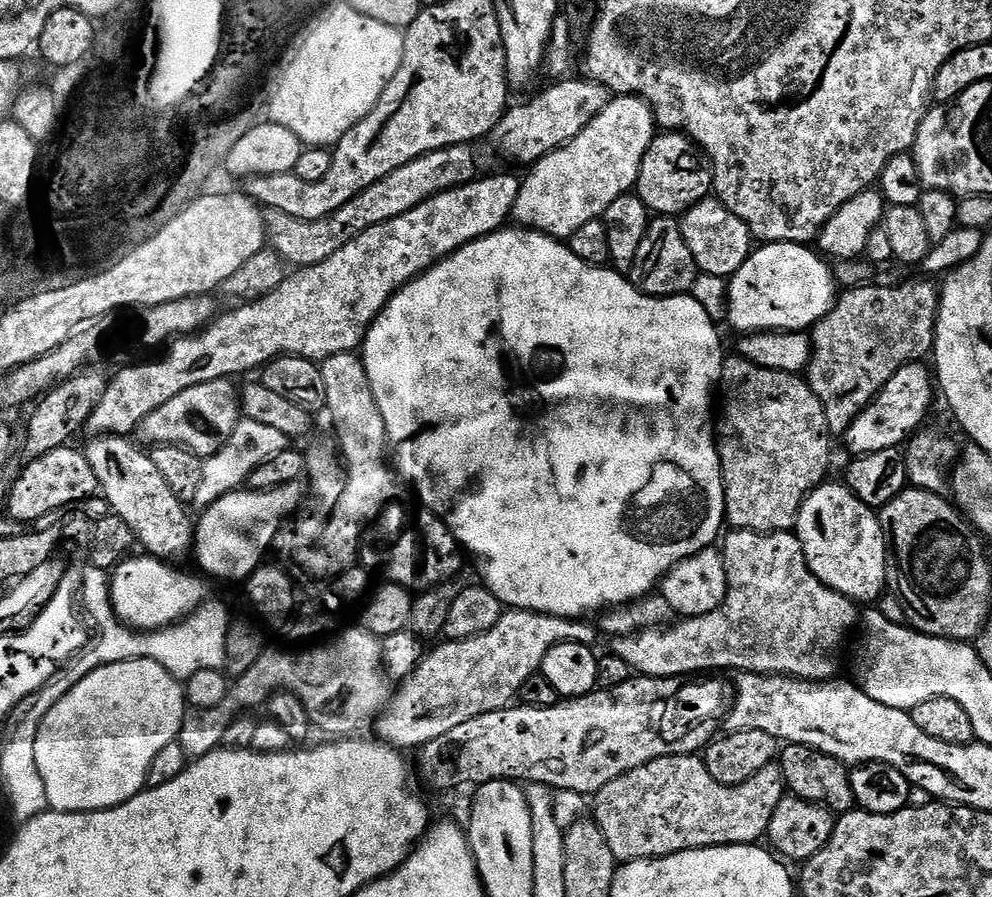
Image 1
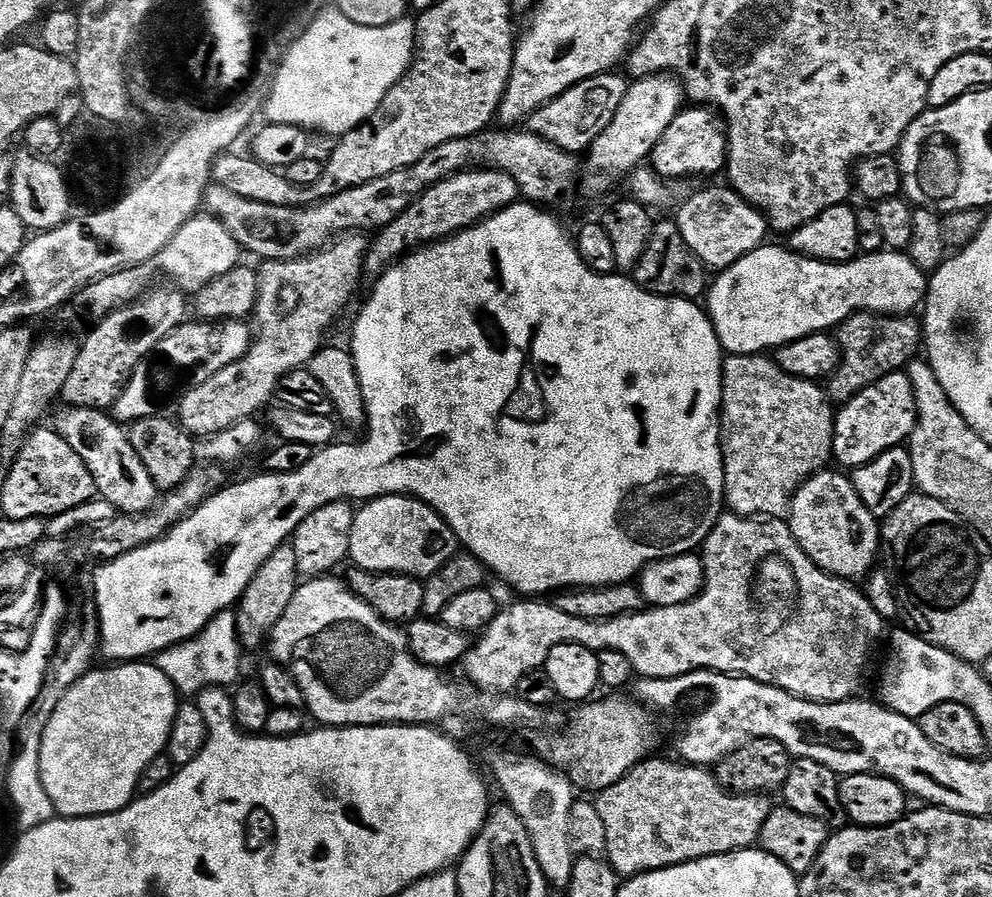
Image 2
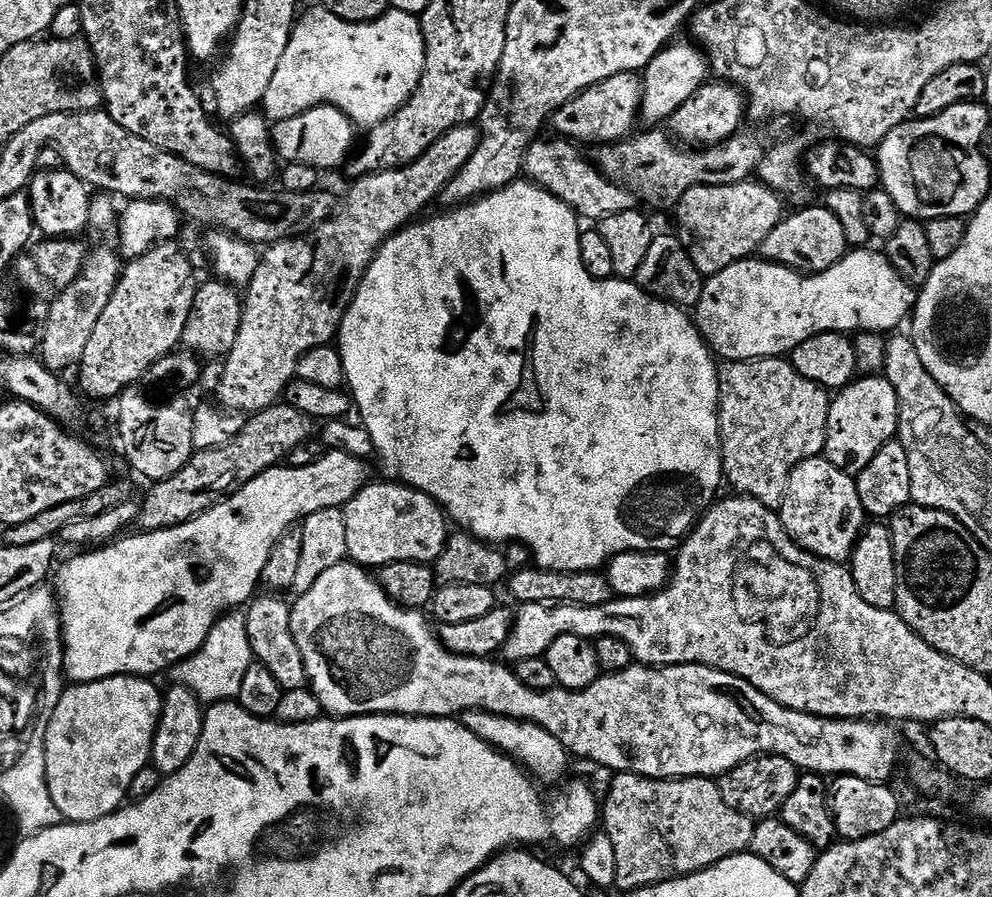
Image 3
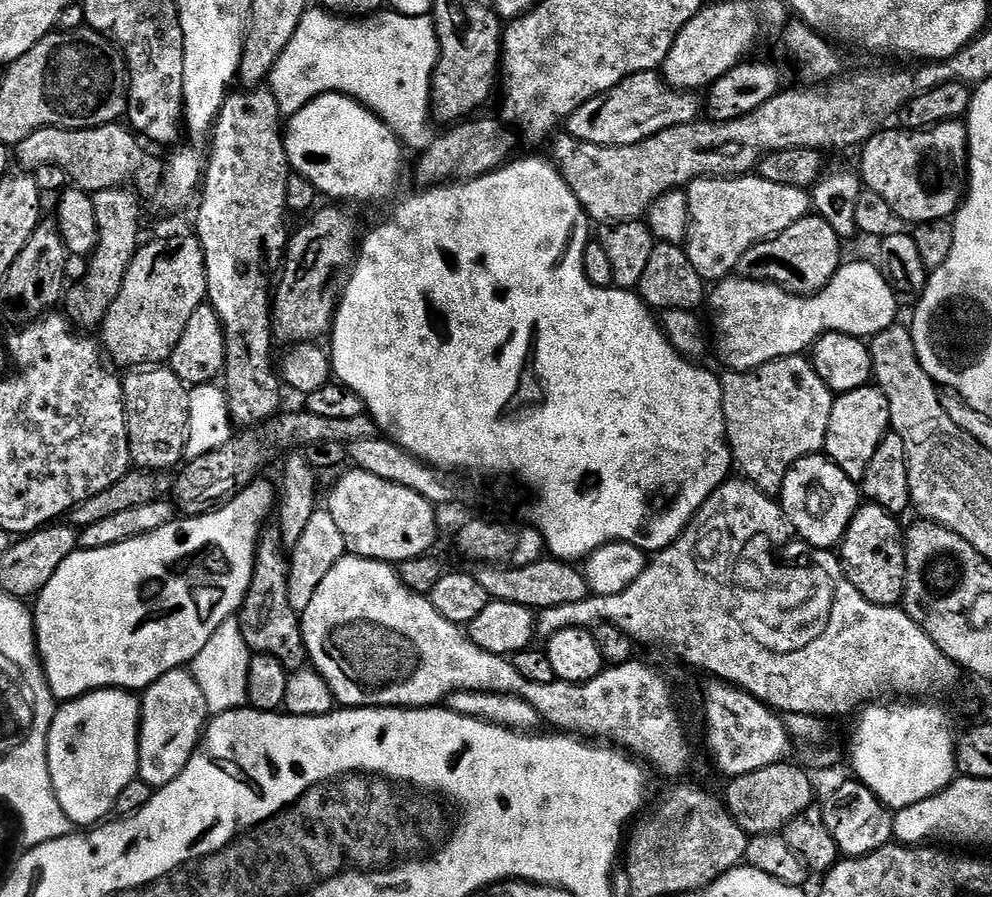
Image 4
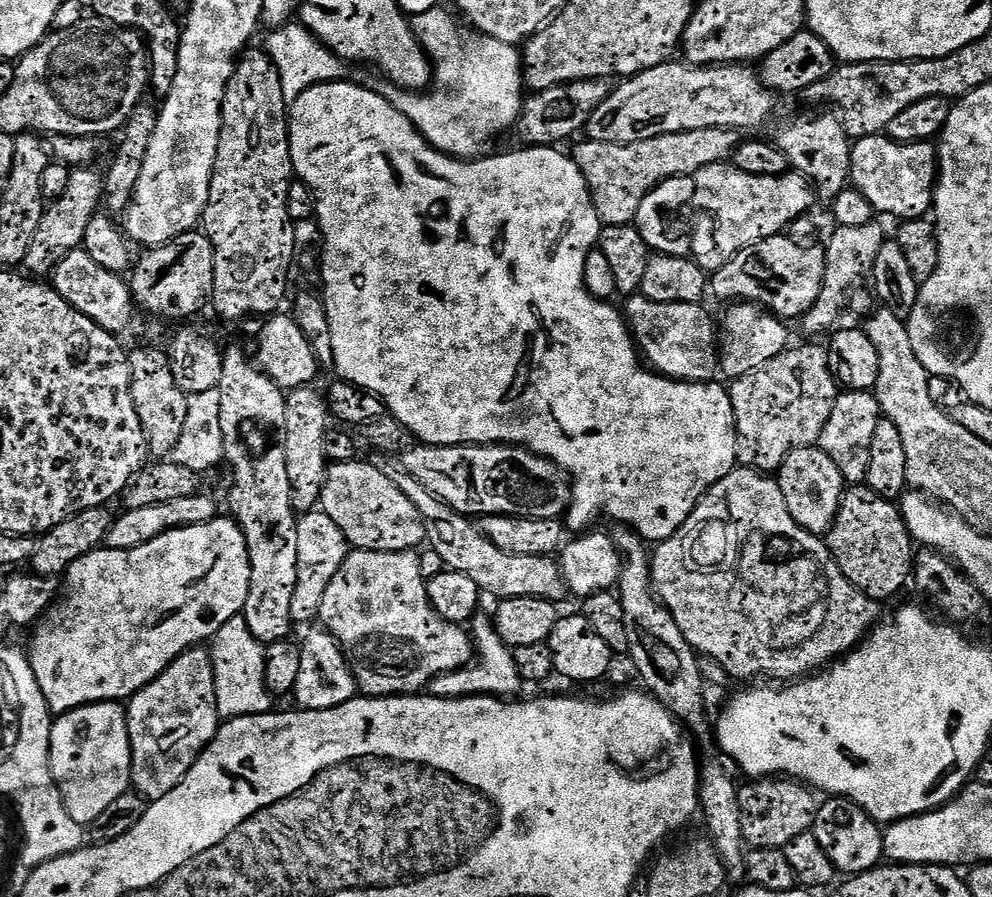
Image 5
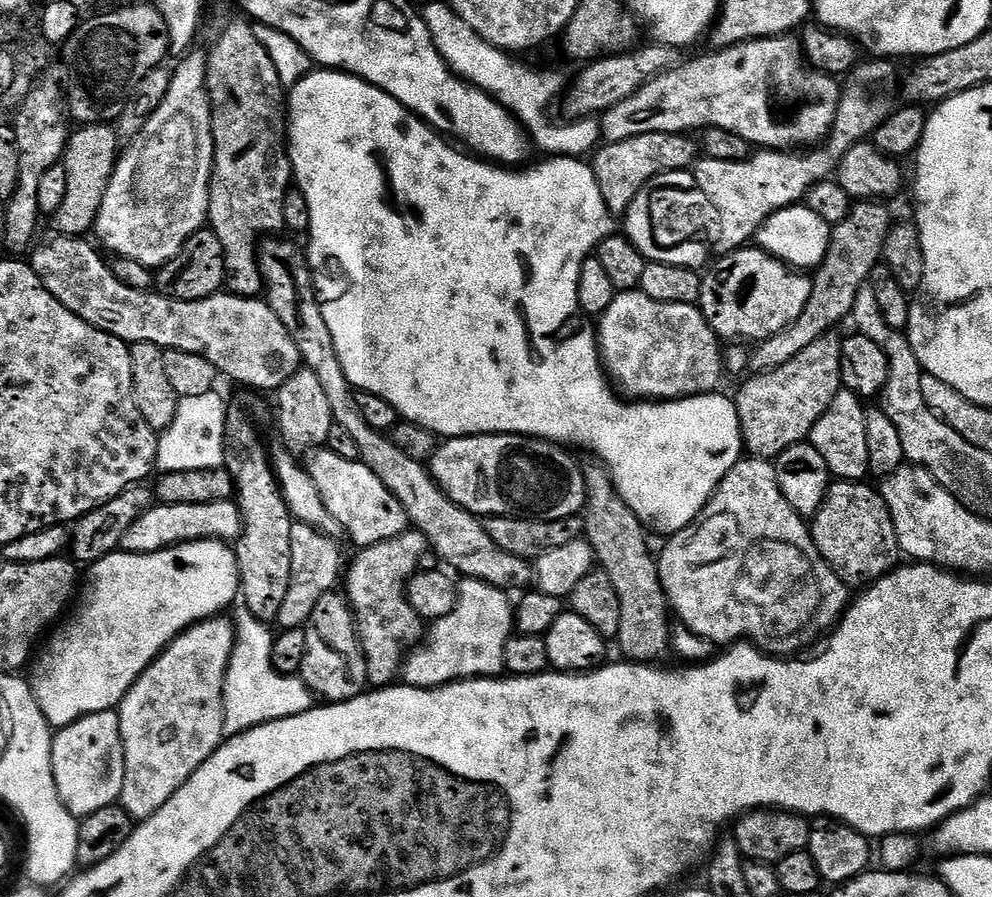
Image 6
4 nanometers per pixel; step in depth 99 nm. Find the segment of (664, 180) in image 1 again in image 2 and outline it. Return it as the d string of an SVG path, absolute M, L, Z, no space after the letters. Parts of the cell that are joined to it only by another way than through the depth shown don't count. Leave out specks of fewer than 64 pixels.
M684 106L666 126L662 138L658 138L658 146L652 148L650 167L662 178L667 180L687 180L696 176L712 176L715 172L723 173L728 162L728 133L725 125L721 123L722 117L714 108L707 106Z

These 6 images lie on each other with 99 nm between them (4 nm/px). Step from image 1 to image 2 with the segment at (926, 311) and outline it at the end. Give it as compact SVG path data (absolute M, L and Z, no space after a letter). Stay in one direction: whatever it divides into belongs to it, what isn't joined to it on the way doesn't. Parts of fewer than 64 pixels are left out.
M857 312L841 324L834 339L840 350L840 362L826 384L833 401L854 398L866 386L886 378L886 374L907 369L922 348L922 324L911 315L880 315L877 312Z

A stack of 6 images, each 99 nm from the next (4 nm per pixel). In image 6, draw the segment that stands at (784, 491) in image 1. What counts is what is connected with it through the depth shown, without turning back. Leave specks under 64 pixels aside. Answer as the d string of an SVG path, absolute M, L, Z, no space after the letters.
M825 338L806 346L798 358L790 358L782 366L778 366L769 372L753 375L753 380L748 380L740 388L740 393L735 393L734 399L740 429L744 435L744 447L753 457L775 458L781 452L785 452L791 444L799 444L807 441L812 435L812 427L826 414L830 402L842 391L840 382L840 346L839 339Z

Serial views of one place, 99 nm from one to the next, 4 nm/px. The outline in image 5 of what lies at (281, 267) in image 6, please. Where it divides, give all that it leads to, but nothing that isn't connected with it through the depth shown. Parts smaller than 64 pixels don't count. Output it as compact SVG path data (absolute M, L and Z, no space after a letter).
M400 474L395 477L396 485L402 490L402 494L406 494L406 498L410 498L410 502L414 502L414 506L418 510L418 514L424 523L424 539L427 547L438 554L438 558L442 558L445 569L457 572L458 574L466 574L466 578L470 578L480 587L481 593L488 592L495 598L500 600L509 600L510 598L542 598L543 600L551 600L560 602L563 596L569 595L568 583L564 581L564 575L560 569L559 563L552 556L531 556L530 554L506 554L506 550L498 550L498 546L494 546L483 534L479 532L477 525L473 523L469 517L455 512L450 506L446 506L434 494L430 494L425 488L416 481L413 476Z

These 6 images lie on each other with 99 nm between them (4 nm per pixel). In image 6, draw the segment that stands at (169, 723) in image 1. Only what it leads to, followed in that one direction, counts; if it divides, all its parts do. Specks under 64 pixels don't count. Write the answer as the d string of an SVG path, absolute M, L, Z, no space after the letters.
M119 711L95 712L59 729L52 737L52 770L60 800L72 816L83 818L94 814L94 810L117 803L124 781L124 743Z

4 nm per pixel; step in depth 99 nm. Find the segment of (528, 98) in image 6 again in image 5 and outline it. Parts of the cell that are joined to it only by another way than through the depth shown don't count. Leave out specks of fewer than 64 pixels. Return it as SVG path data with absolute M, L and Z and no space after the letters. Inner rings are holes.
M437 6L430 10L426 10L425 13L418 13L411 17L410 23L412 25L413 32L416 33L416 39L419 40L420 44L423 46L424 51L428 53L431 63L434 65L435 75L440 76L440 80L444 84L448 84L444 88L444 92L448 96L424 96L428 94L421 94L416 90L405 90L403 88L396 87L395 84L388 82L385 83L385 88L382 88L382 95L385 99L389 100L391 104L394 105L403 116L409 120L415 126L415 128L420 131L420 135L424 137L425 142L427 142L430 147L435 148L436 151L442 152L445 154L451 154L457 158L472 158L477 155L476 152L476 140L484 140L487 138L491 132L504 132L513 127L516 121L519 119L520 110L524 107L524 101L526 99L526 85L524 83L524 69L522 67L522 56L518 51L517 45L515 44L507 44L506 42L498 42L494 38L490 38L489 36L485 36L483 34L473 35L473 40L469 42L468 48L464 48L464 40L460 37L460 28L458 25L452 21L452 16L450 13L444 9L444 6ZM464 76L468 76L468 84L460 85L463 82Z

